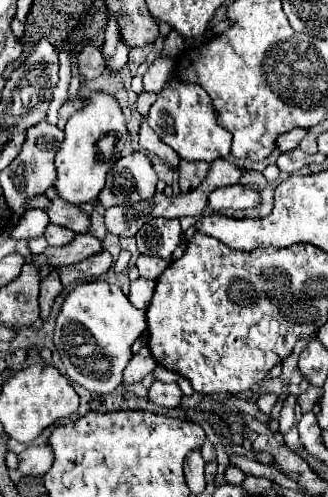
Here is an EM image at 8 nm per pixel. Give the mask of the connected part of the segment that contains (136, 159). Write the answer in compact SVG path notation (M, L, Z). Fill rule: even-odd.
M131 153L121 157L107 173L107 183L99 201L103 207L125 205L125 201L149 199L155 195L157 175L145 153Z

